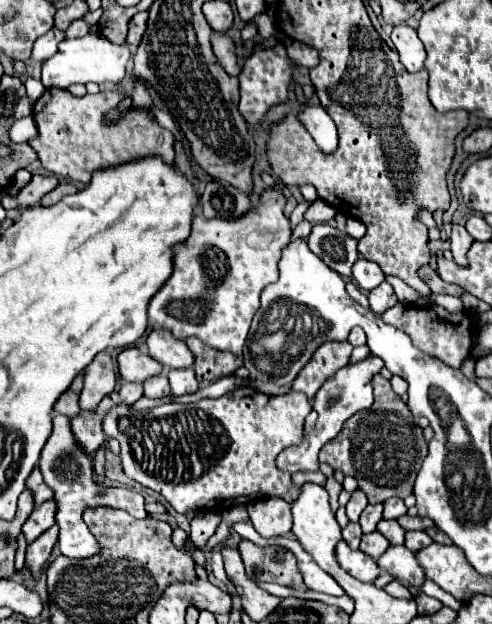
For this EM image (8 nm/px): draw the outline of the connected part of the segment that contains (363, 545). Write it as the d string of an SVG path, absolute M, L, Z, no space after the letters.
M378 530L370 532L370 534L364 534L362 542L360 542L360 550L366 552L368 556L372 556L374 560L378 560L386 552L388 546L390 546L390 542Z

